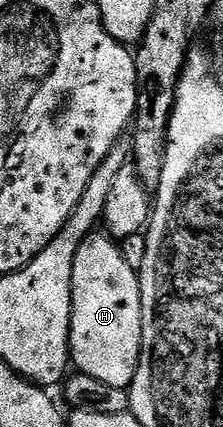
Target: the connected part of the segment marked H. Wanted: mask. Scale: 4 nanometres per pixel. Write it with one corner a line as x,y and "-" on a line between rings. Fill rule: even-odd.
93,232
88,235
82,248
78,248
78,256
74,256
71,361
79,373
94,376
94,380
102,380
102,384
110,384
114,388
128,388
136,375
136,366
140,363
141,344
142,300
137,271
132,270
130,264
126,264
124,251
118,245
117,239
104,232

